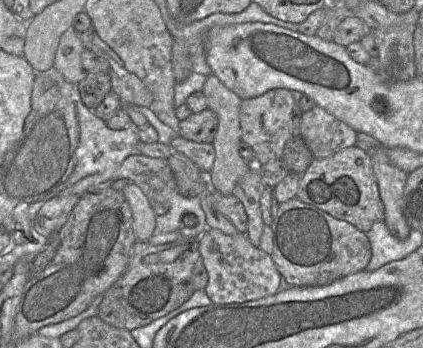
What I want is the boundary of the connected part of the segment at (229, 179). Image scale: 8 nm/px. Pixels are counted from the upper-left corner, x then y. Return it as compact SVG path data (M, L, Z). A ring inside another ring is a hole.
M209 74L203 85L202 92L208 108L218 117L218 129L212 141L215 159L212 170L207 174L209 186L223 195L232 195L238 181L250 170L251 164L246 163L239 153L241 143L241 127L239 111L242 99L229 90L216 76Z

